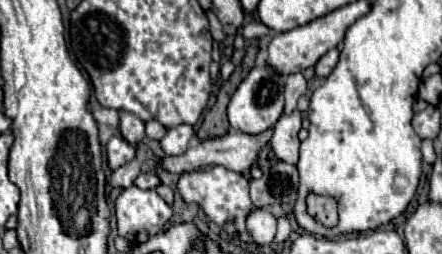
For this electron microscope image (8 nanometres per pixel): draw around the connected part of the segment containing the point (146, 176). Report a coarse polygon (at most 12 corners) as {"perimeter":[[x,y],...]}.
{"perimeter":[[140,173],[134,185],[140,189],[154,189],[160,179],[156,173]]}

